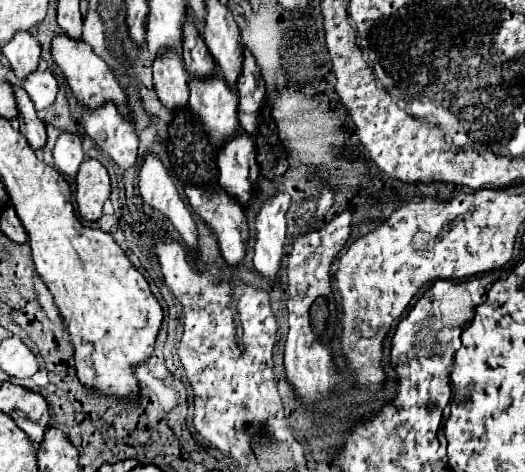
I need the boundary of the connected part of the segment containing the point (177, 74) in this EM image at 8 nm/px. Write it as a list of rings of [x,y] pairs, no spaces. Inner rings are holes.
[[[175,52],[157,56],[153,62],[153,86],[161,104],[171,112],[179,112],[189,102],[189,84],[183,62]]]

